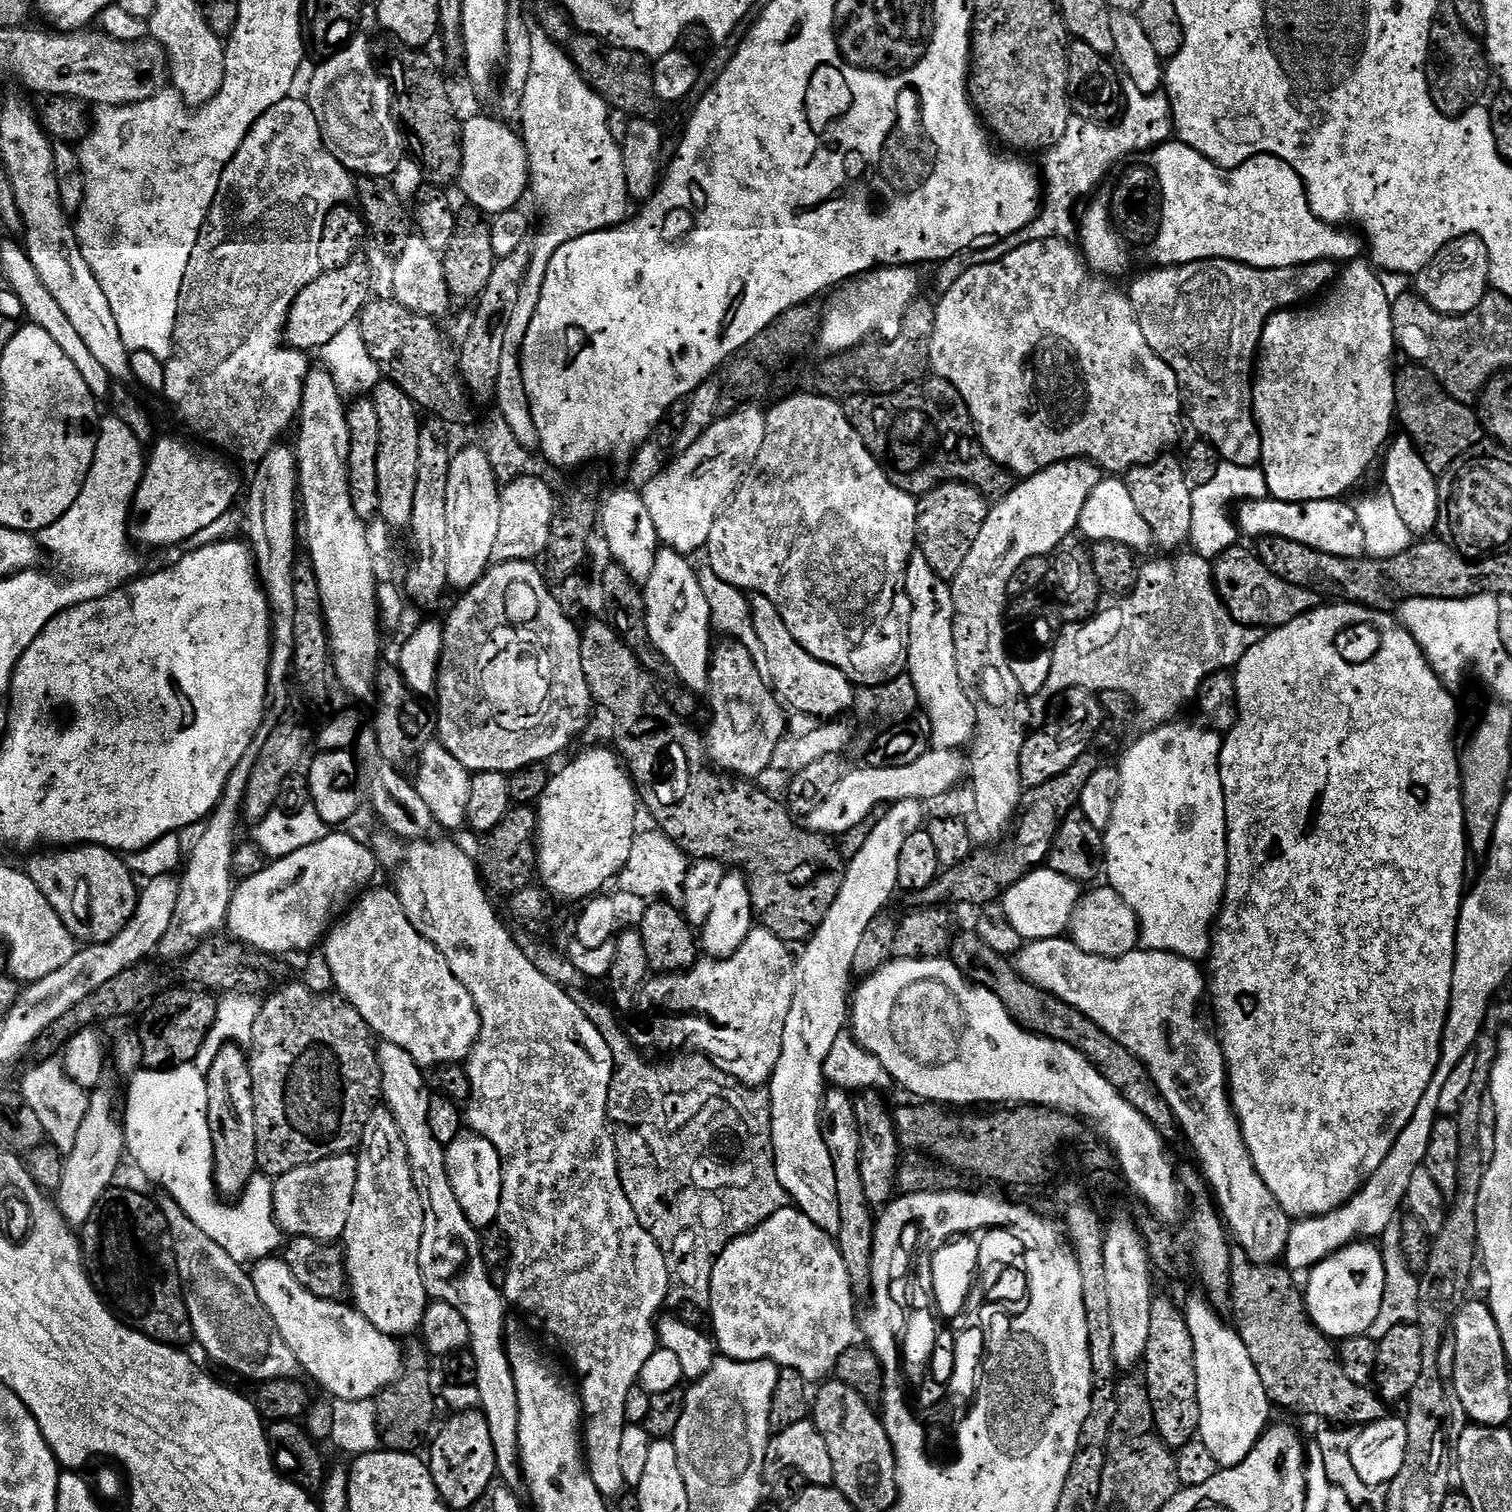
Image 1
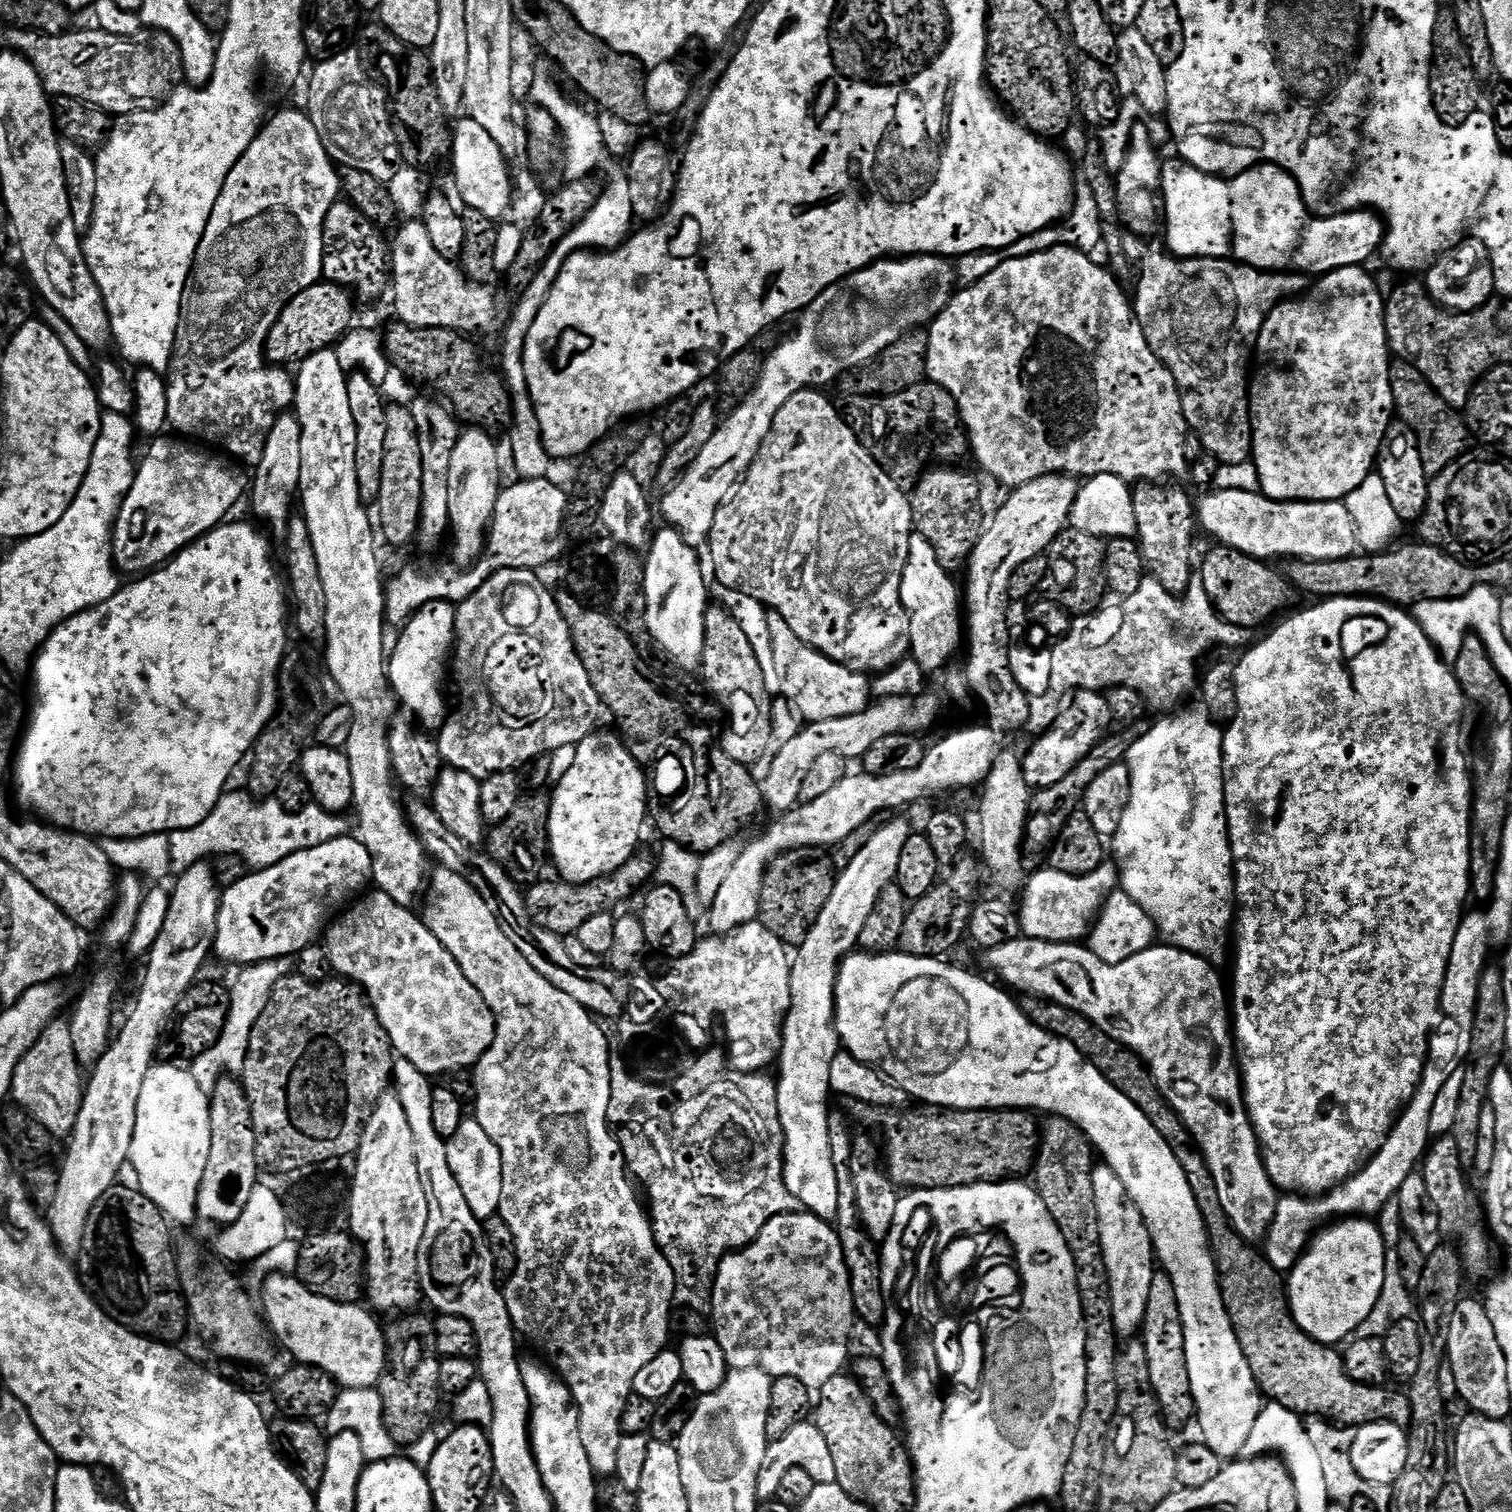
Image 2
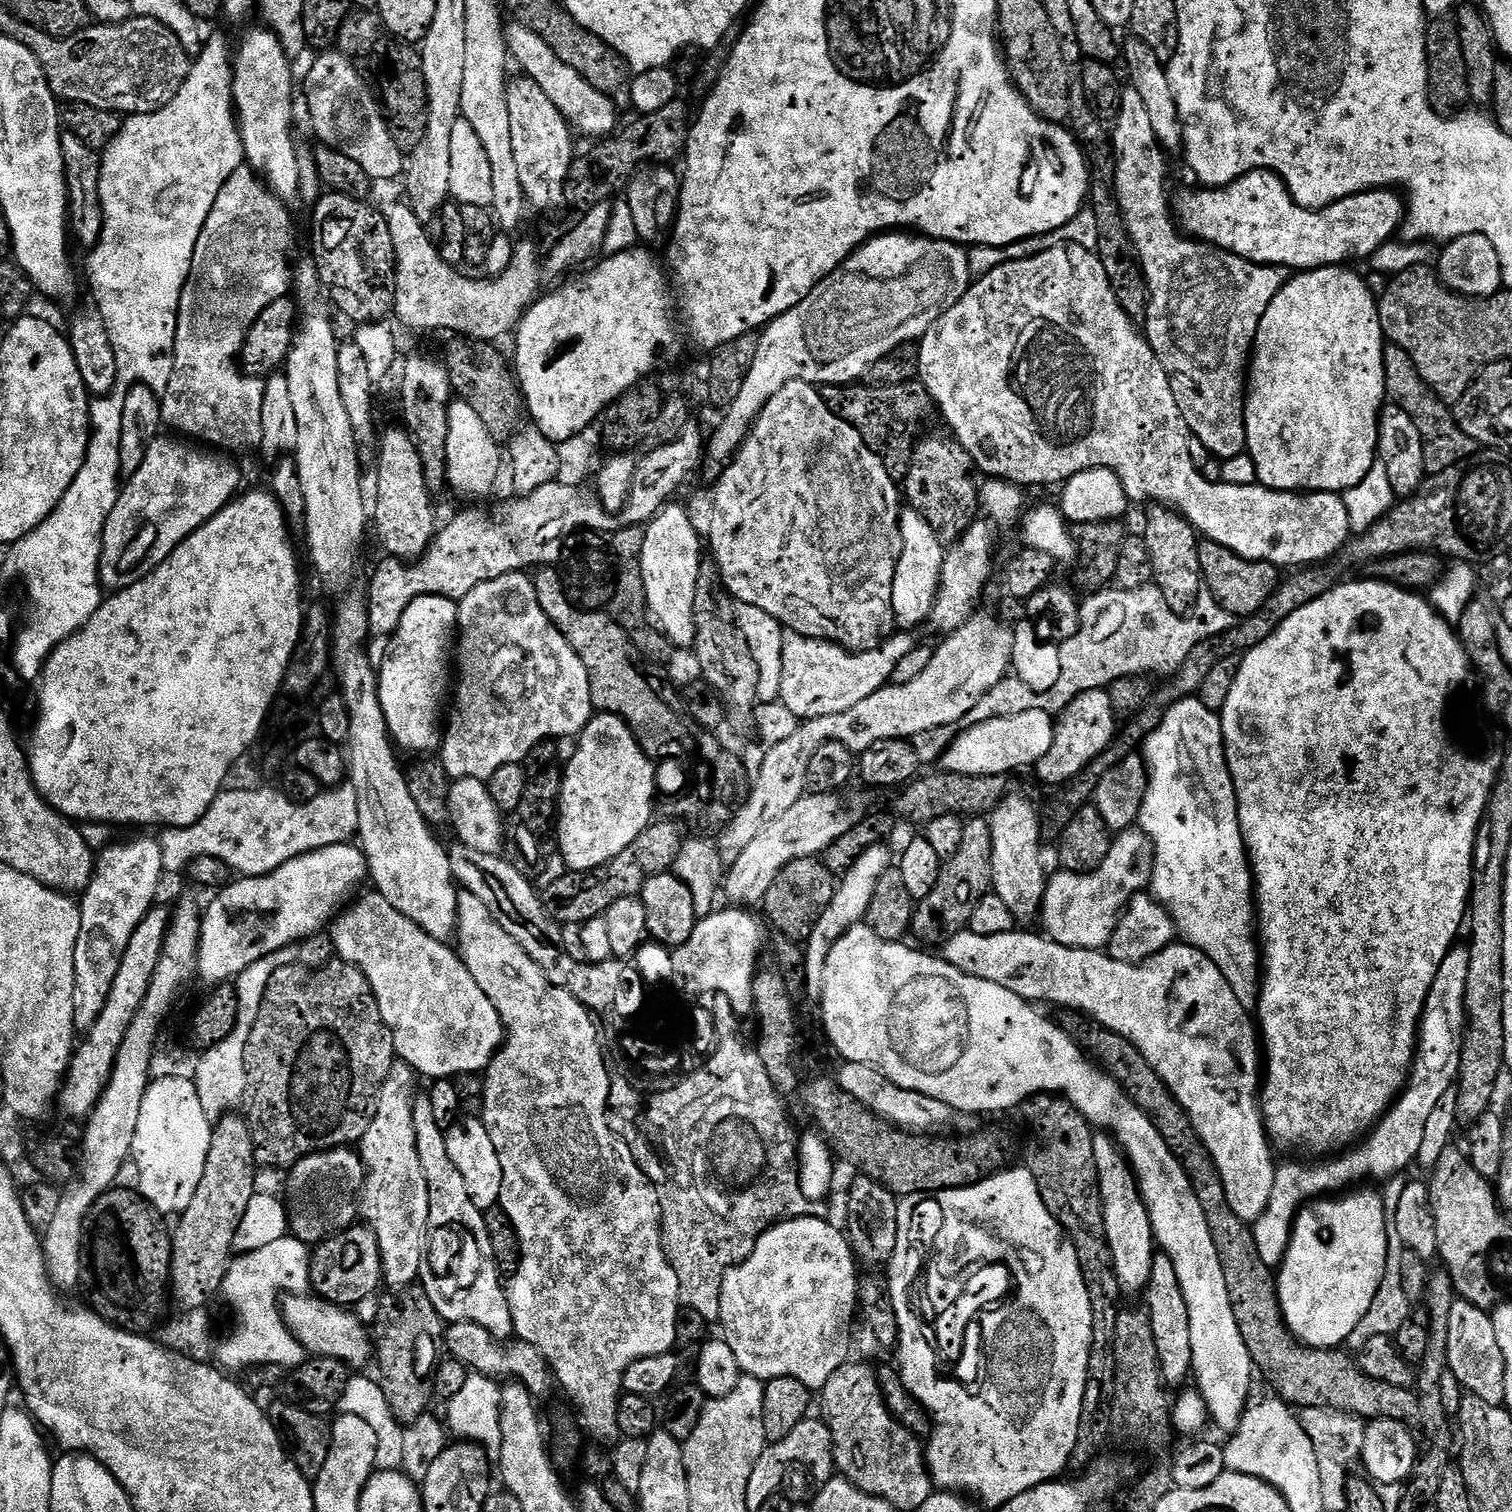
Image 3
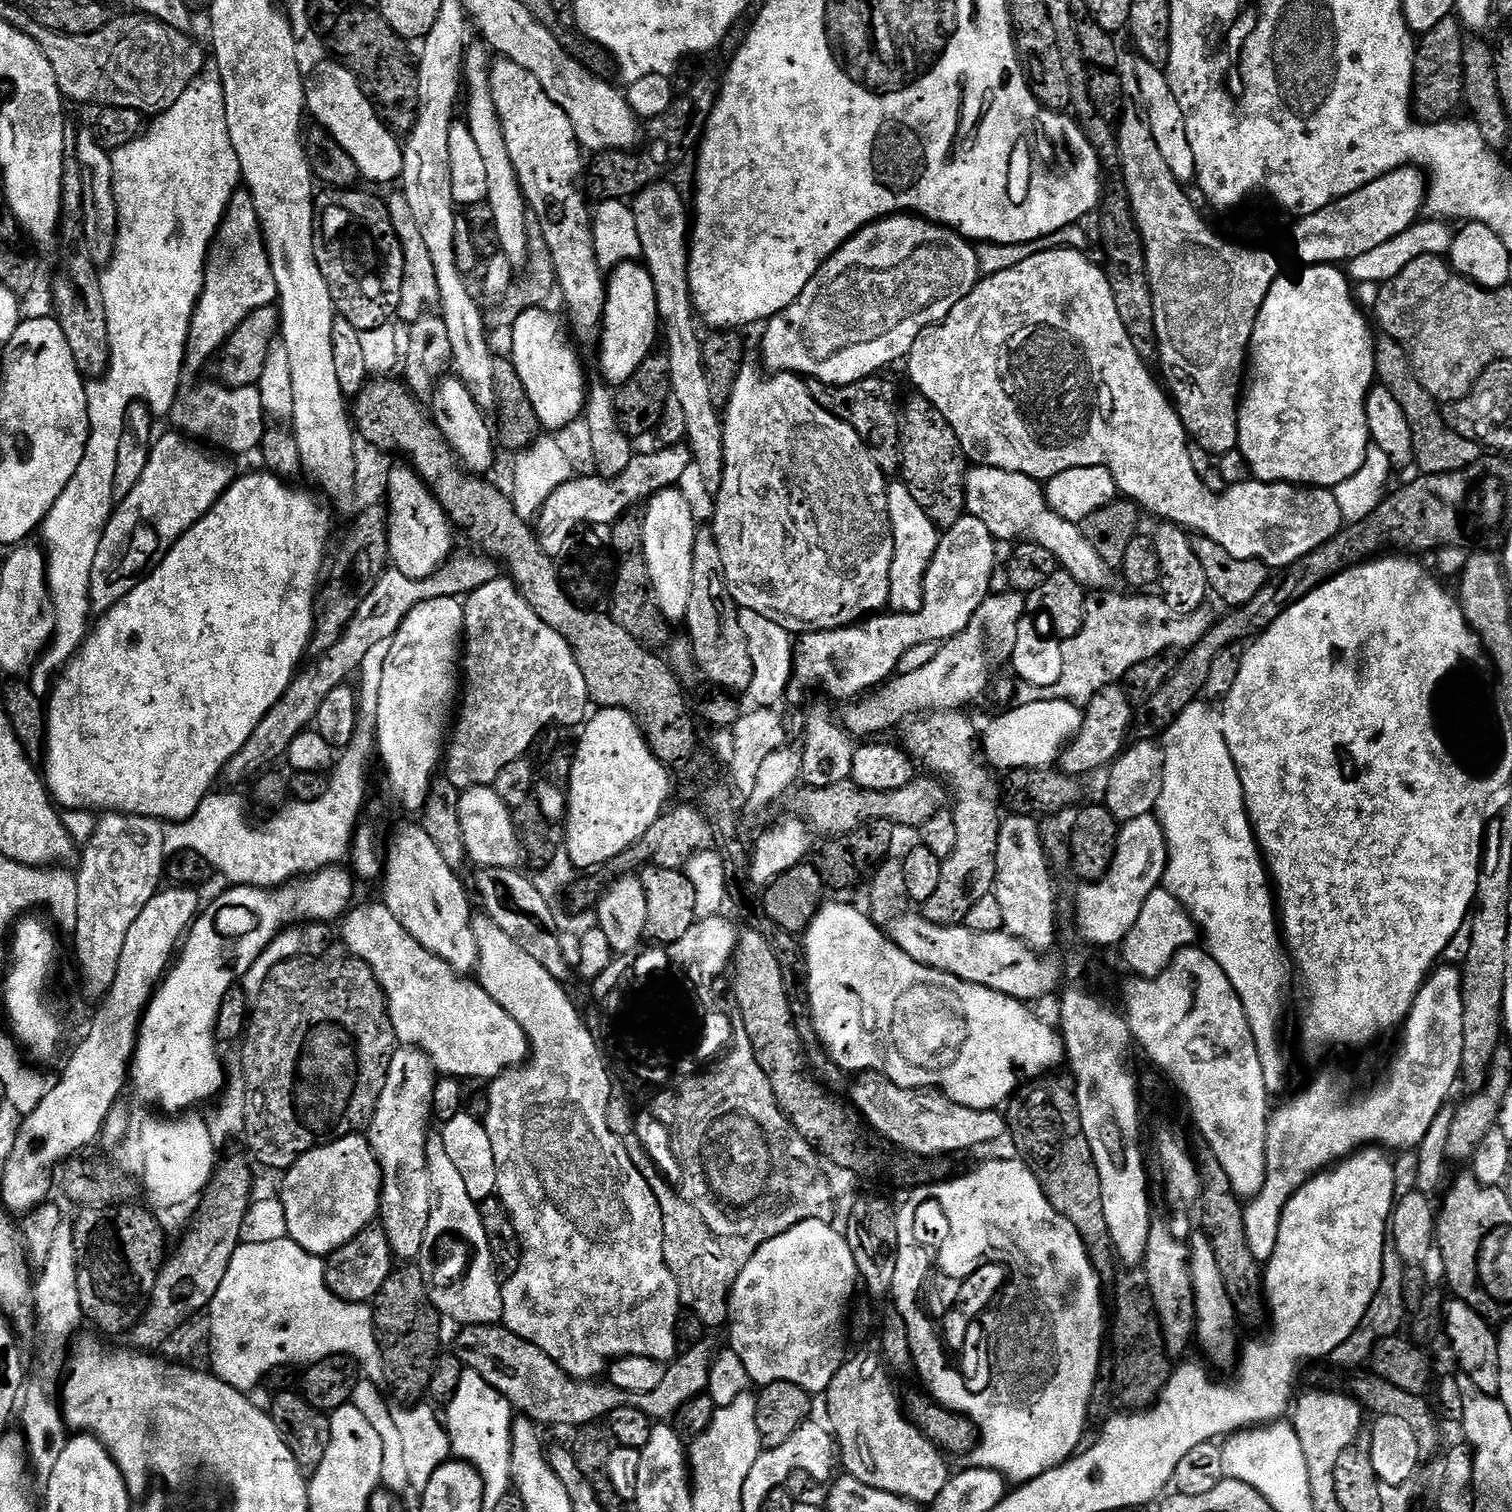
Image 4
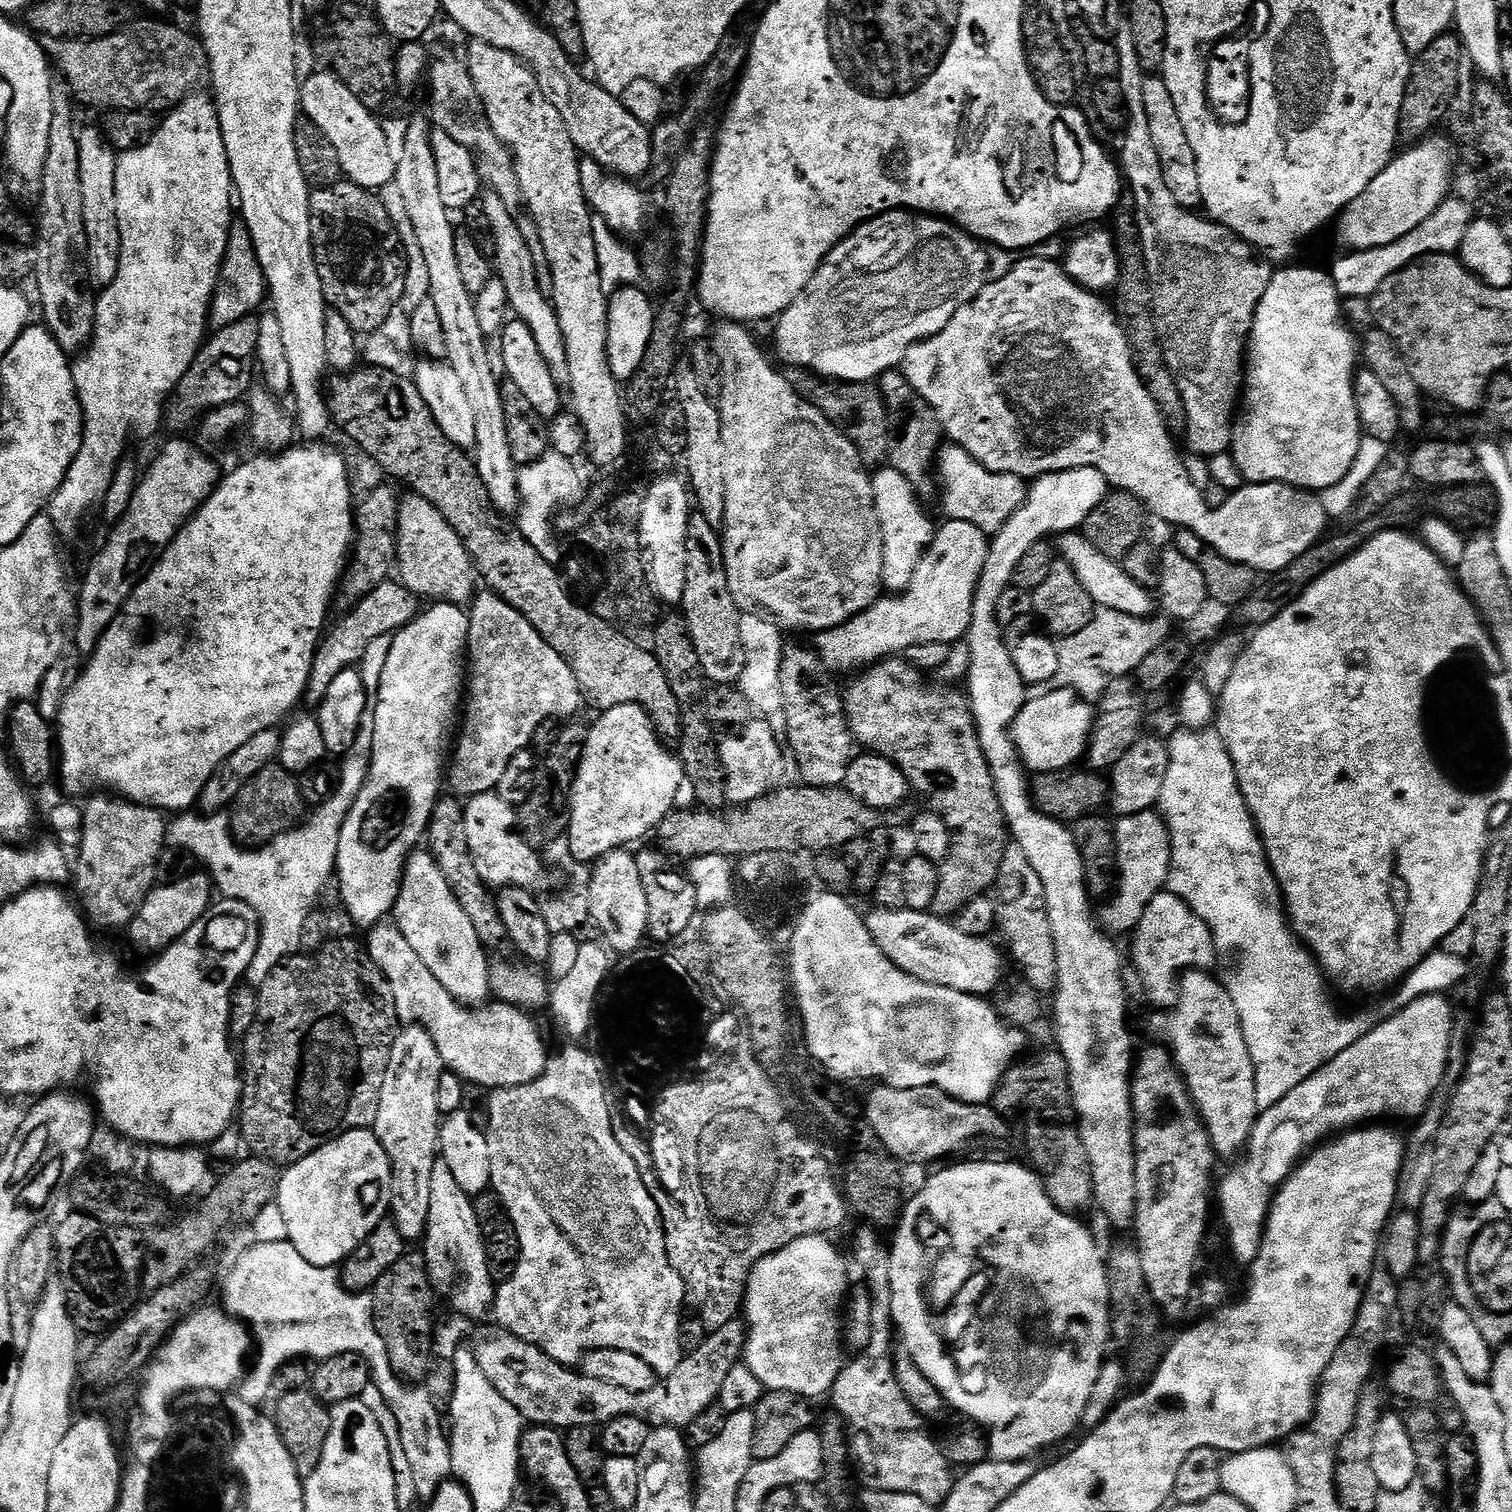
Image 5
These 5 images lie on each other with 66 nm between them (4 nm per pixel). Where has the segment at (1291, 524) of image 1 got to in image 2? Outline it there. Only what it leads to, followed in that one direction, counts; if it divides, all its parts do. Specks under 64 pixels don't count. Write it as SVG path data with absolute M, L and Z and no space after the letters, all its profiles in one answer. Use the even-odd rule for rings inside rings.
M1212 490L1209 496L1198 500L1198 524L1212 536L1217 536L1221 545L1237 548L1258 560L1271 561L1271 556L1304 560L1341 560L1357 551L1355 522L1350 510L1339 500L1271 500L1260 492L1242 490Z

